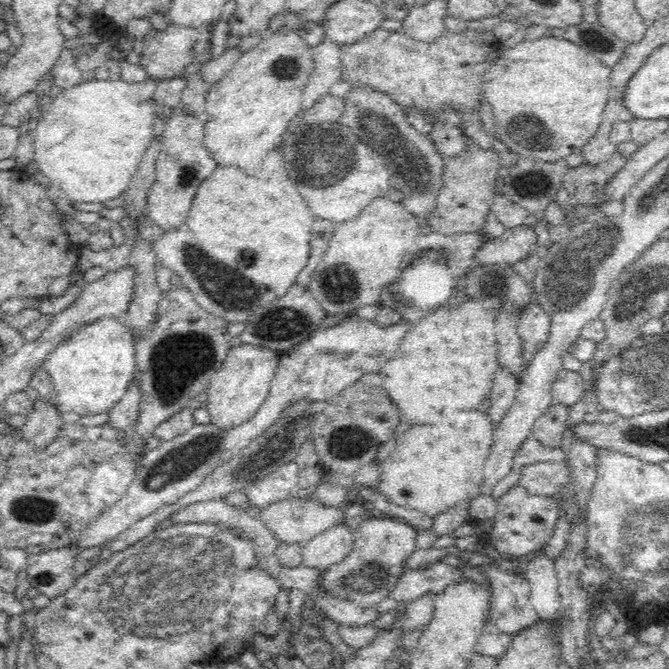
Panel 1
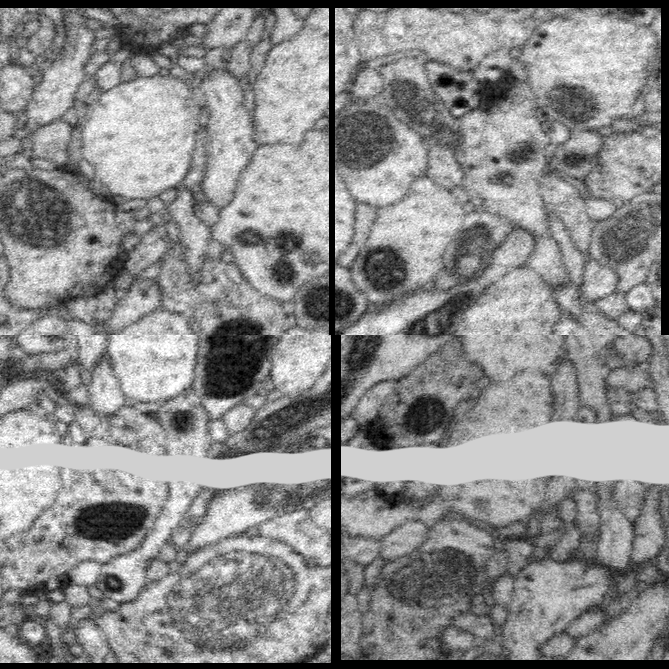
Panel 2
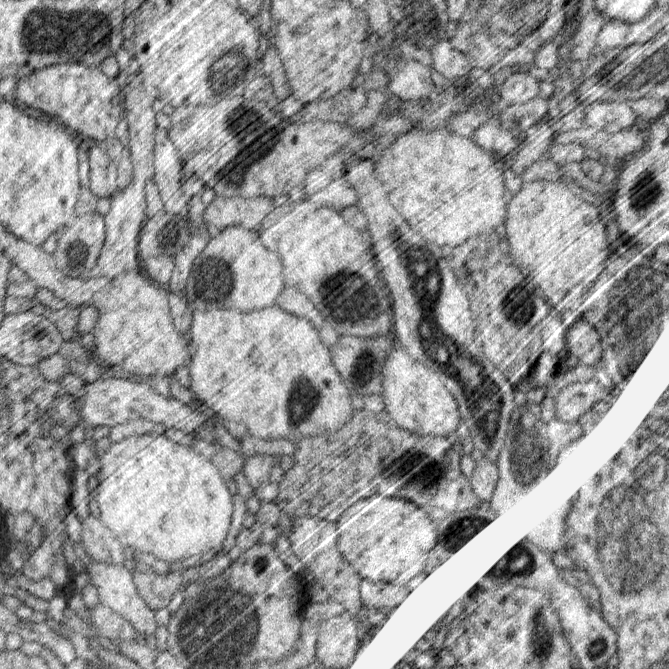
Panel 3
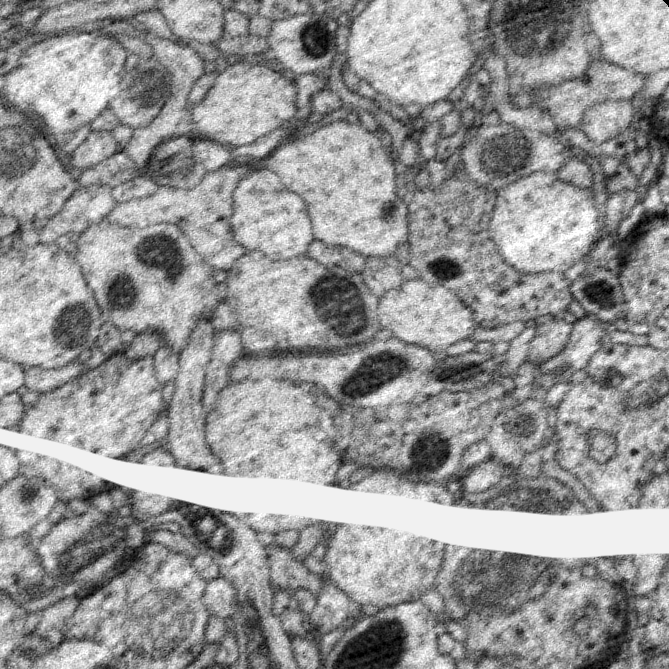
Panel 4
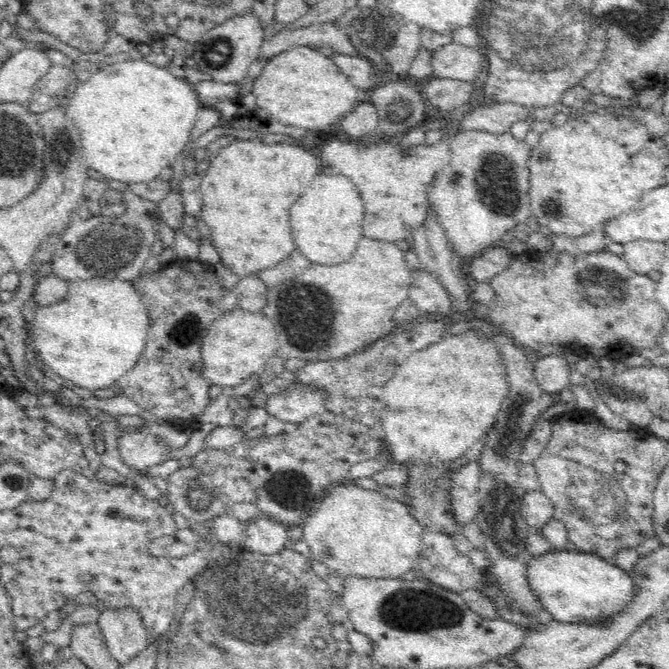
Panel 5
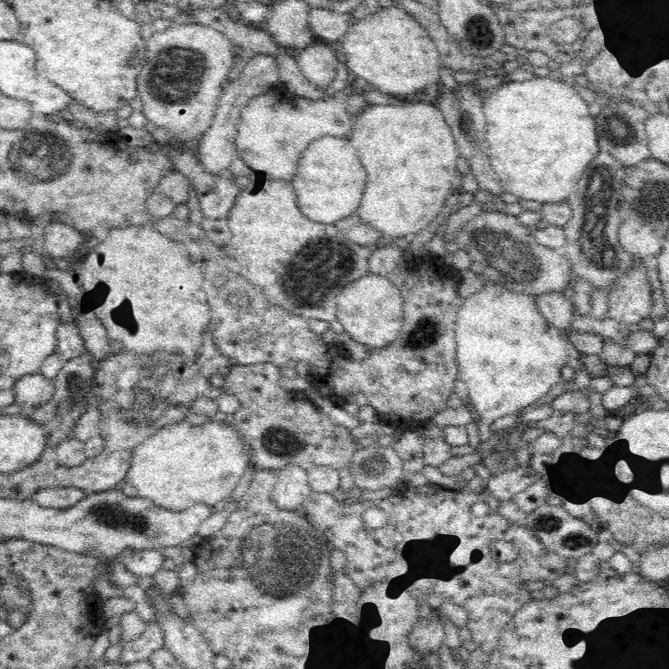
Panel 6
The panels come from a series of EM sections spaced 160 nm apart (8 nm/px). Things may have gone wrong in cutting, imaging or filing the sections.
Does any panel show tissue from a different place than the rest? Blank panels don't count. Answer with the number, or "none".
none

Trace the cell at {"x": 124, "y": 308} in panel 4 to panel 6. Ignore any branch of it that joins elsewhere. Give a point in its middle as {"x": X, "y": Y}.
{"x": 179, "y": 84}

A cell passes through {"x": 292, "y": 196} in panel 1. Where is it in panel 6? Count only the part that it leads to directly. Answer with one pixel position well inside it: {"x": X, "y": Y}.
{"x": 409, "y": 158}

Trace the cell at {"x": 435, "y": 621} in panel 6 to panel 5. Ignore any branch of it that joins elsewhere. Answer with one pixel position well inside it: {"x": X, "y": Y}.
{"x": 89, "y": 647}

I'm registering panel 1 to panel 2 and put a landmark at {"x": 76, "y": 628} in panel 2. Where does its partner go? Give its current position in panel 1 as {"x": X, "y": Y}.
{"x": 9, "y": 613}

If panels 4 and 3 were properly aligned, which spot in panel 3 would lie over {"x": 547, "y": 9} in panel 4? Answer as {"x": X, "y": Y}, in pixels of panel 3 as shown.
{"x": 212, "y": 641}

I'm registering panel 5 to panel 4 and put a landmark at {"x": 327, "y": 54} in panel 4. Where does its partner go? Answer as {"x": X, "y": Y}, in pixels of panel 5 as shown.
{"x": 209, "y": 88}

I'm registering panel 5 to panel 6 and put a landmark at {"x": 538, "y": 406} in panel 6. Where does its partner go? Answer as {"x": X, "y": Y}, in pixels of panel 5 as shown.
{"x": 51, "y": 374}

